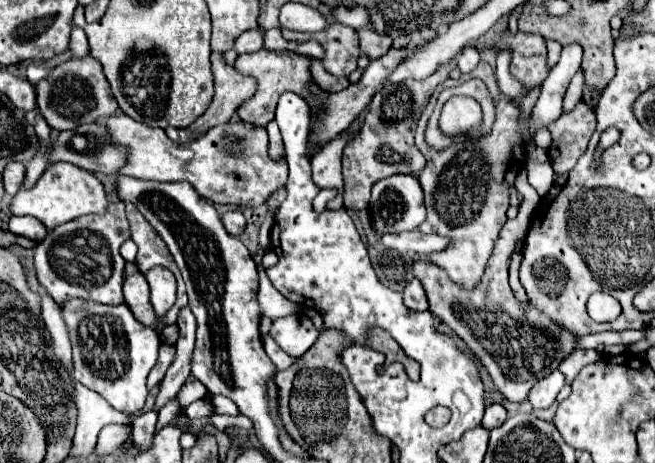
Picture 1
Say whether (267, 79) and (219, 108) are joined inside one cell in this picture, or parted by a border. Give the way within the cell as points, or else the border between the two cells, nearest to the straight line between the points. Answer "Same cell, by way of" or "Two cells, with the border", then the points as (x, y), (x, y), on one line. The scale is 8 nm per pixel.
Two cells, with the border (235, 65), (242, 75), (252, 76), (257, 81), (257, 89), (254, 96), (244, 101), (237, 112)

